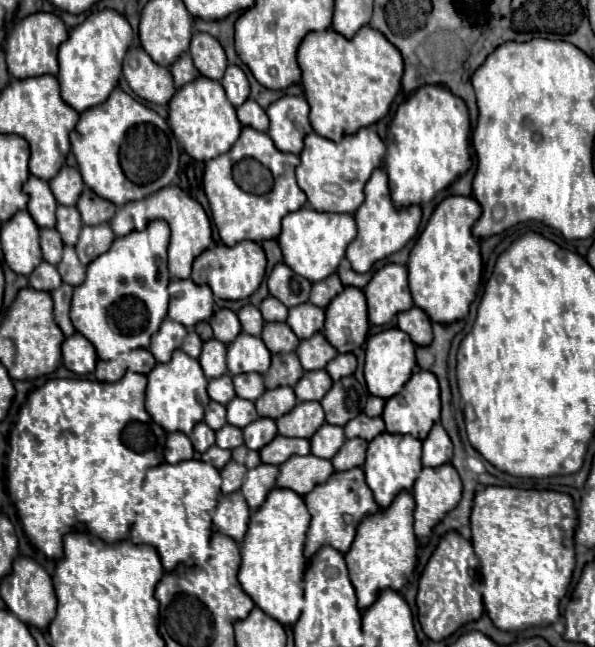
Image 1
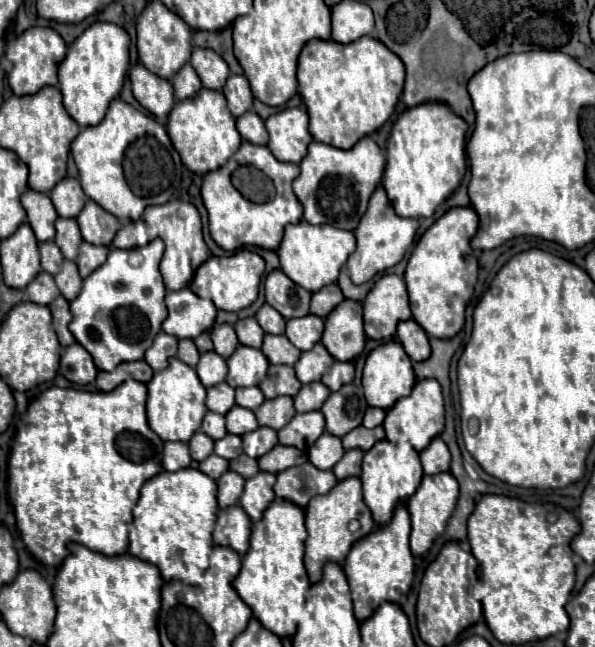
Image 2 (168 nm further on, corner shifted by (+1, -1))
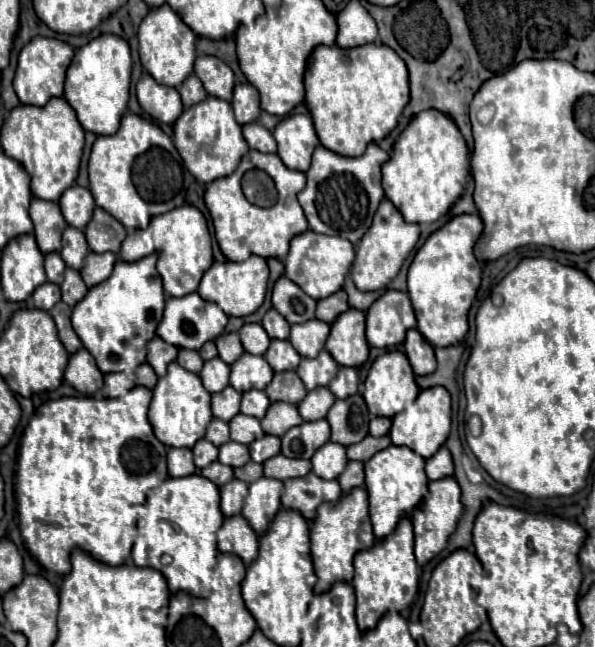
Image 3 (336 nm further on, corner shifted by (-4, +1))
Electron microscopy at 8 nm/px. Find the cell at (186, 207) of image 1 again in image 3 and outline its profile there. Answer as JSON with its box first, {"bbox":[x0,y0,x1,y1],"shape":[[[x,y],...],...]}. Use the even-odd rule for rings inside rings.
{"bbox":[120,205,214,297],"shape":[[[182,205],[178,209],[172,209],[170,213],[152,217],[150,225],[146,229],[136,229],[134,233],[128,233],[128,237],[122,243],[120,257],[124,261],[136,261],[154,251],[160,253],[158,273],[162,277],[164,291],[172,297],[182,297],[186,293],[194,293],[198,289],[202,273],[214,261],[212,239],[210,239],[204,215],[192,205]]]}

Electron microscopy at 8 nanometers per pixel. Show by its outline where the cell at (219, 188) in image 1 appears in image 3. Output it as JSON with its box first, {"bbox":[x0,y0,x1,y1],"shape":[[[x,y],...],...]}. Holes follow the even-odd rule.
{"bbox":[204,149,308,261],"shape":[[[254,149],[242,157],[238,169],[232,175],[212,181],[206,187],[204,201],[210,211],[212,223],[214,223],[214,233],[216,233],[218,245],[220,245],[222,253],[226,255],[226,259],[244,261],[252,253],[260,255],[260,257],[284,259],[288,253],[290,239],[308,229],[308,221],[306,221],[304,211],[296,199],[298,191],[304,185],[306,185],[306,175],[302,171],[288,169],[276,153],[258,153]],[[248,169],[262,169],[274,179],[276,189],[278,189],[278,203],[276,205],[264,209],[264,207],[258,207],[258,205],[252,205],[246,201],[244,193],[240,193],[240,177]]]}

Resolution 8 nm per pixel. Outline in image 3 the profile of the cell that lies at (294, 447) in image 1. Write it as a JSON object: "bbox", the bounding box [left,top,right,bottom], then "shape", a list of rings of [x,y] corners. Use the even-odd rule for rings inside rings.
{"bbox":[264,453,312,481],"shape":[[[282,453],[264,461],[264,475],[280,479],[280,481],[286,481],[292,477],[302,477],[310,469],[312,469],[312,463],[308,459],[290,459]]]}

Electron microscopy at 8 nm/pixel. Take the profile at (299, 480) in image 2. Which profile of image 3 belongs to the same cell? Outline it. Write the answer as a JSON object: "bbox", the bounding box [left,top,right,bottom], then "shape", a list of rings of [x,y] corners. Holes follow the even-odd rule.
{"bbox":[282,473,342,519],"shape":[[[316,473],[284,481],[282,507],[300,511],[306,519],[314,519],[316,507],[324,501],[338,501],[342,489],[336,479],[322,479]]]}

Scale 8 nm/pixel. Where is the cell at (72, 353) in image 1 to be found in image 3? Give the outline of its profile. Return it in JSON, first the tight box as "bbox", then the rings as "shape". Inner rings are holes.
{"bbox":[64,349,102,395],"shape":[[[78,349],[78,353],[70,355],[68,369],[64,379],[80,393],[94,395],[102,387],[102,371],[96,367],[94,357],[86,349]]]}

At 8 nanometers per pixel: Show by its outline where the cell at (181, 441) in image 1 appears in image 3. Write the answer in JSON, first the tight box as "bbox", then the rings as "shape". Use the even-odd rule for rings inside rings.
{"bbox":[168,447,196,477],"shape":[[[178,447],[168,449],[168,475],[170,477],[186,477],[196,471],[196,465],[192,461],[192,451]]]}

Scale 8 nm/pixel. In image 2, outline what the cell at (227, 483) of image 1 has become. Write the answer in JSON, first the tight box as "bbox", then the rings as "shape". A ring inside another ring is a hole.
{"bbox":[217,471,245,509],"shape":[[[227,471],[219,481],[217,481],[217,501],[219,501],[219,507],[225,509],[225,507],[231,507],[239,501],[241,497],[241,491],[243,491],[243,485],[245,485],[245,479],[235,473],[235,471]]]}

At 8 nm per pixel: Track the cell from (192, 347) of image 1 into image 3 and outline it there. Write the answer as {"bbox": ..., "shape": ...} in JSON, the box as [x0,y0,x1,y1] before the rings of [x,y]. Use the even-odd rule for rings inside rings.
{"bbox":[176,349,204,373],"shape":[[[182,349],[182,351],[178,353],[178,359],[176,359],[176,361],[178,361],[184,369],[188,369],[188,371],[192,371],[192,373],[200,373],[200,369],[202,369],[202,365],[204,365],[200,353],[198,353],[198,351],[192,351],[192,349]]]}

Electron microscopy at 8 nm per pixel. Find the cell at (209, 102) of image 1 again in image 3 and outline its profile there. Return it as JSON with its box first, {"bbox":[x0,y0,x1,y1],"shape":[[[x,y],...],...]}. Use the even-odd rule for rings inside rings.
{"bbox":[174,97,248,183],"shape":[[[206,97],[198,105],[182,111],[182,117],[174,123],[174,145],[186,165],[186,169],[200,181],[210,183],[218,177],[230,175],[242,155],[248,151],[246,139],[242,137],[242,127],[234,121],[234,113],[230,113],[230,103],[218,97]]]}

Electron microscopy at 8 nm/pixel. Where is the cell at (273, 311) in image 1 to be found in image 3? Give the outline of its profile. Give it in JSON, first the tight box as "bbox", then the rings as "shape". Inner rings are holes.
{"bbox":[262,309,290,339],"shape":[[[270,309],[264,315],[262,325],[270,339],[288,339],[288,335],[290,335],[290,323],[276,309]]]}

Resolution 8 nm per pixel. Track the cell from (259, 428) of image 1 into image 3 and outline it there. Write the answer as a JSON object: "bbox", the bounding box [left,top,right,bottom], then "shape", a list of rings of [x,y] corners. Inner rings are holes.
{"bbox":[250,435,280,463],"shape":[[[264,435],[258,441],[250,443],[250,457],[256,463],[264,463],[266,459],[274,457],[280,453],[280,437],[274,435]]]}

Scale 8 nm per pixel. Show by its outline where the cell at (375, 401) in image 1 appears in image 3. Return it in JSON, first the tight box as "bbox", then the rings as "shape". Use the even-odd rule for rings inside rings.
{"bbox":[370,417,392,437],"shape":[[[372,417],[372,421],[370,421],[370,435],[374,435],[374,437],[386,435],[390,431],[390,425],[392,425],[392,421],[388,417]]]}

